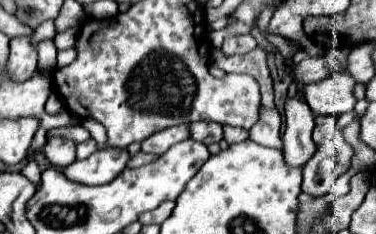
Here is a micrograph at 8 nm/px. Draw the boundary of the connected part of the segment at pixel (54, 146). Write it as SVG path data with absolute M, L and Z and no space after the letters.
M49 137L43 145L43 155L51 161L51 165L67 167L75 161L75 141L65 137Z

